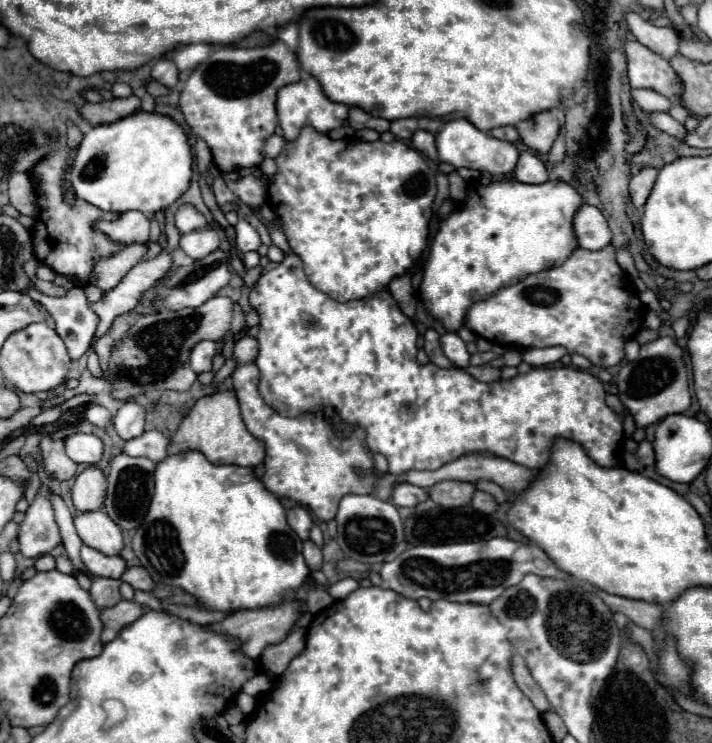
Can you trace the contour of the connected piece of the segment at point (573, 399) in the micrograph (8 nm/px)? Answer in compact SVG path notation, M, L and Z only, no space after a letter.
M254 207L252 211L260 223L266 225L272 243L284 251L284 261L264 271L248 295L250 307L260 317L260 331L256 335L260 347L256 357L256 367L260 369L258 389L262 399L276 413L298 417L332 409L338 415L338 425L334 425L336 437L346 439L354 429L362 429L366 433L366 447L370 453L382 453L388 459L390 473L438 469L472 453L500 455L512 459L512 463L542 471L550 461L550 451L556 439L580 443L588 457L600 467L616 465L614 451L616 443L620 445L622 439L622 417L606 405L606 393L594 375L576 367L534 367L528 373L506 381L482 383L462 369L442 369L434 363L420 365L416 361L418 331L398 309L390 291L382 289L370 297L348 303L332 299L310 283L302 259L288 247L286 235L262 217L260 207Z

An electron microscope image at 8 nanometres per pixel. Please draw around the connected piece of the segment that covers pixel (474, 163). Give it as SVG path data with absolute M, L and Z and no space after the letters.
M466 119L446 121L436 135L436 149L438 149L438 159L442 163L452 165L454 169L466 167L466 169L476 169L476 171L488 171L498 177L512 173L520 155L514 143L494 139L488 133L482 133L476 127L472 127L472 123L468 123Z

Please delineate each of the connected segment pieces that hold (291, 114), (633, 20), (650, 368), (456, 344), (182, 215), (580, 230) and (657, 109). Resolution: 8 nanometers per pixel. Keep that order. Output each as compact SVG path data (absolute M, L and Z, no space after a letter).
M304 77L296 83L284 85L278 91L278 97L276 97L276 113L278 113L278 123L280 123L280 129L282 129L282 137L286 141L296 141L304 127L314 127L318 133L328 133L332 129L342 127L344 121L348 119L348 107L342 105L342 103L332 103L324 95L320 83L314 77Z
M630 13L626 17L630 33L642 43L646 45L650 51L658 53L664 59L672 59L674 55L678 55L678 43L680 43L680 35L672 29L672 27L658 27L652 25L650 21L644 21L640 15Z
M658 337L642 345L638 359L622 363L616 377L616 385L622 405L634 417L636 427L642 429L658 423L664 415L684 413L690 407L688 373L682 361L682 349L670 337Z
M446 331L442 337L440 337L440 343L442 343L442 351L444 355L458 367L468 367L470 365L470 353L466 351L466 343L454 333L454 331Z
M184 203L178 207L176 215L174 215L174 221L176 221L176 229L180 233L188 233L188 231L194 231L194 229L200 229L204 227L208 221L206 217L190 203Z
M582 205L576 211L574 233L578 239L578 247L588 249L588 251L604 249L612 239L612 233L608 229L604 215L600 213L600 209L596 209L592 205Z
M632 89L632 97L648 113L668 113L672 107L670 99L666 99L664 95L656 93L656 91L648 91L648 89L640 89L640 91Z

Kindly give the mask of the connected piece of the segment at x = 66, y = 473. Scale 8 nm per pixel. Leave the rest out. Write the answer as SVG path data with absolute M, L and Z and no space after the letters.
M42 437L40 439L40 449L42 449L42 463L44 471L50 479L58 481L68 481L76 475L78 465L66 455L64 439L58 437Z

